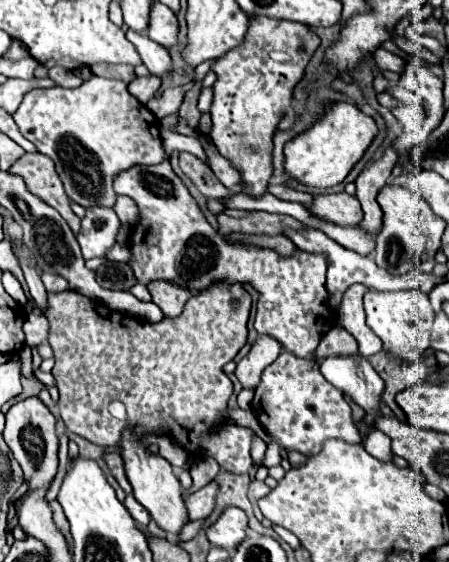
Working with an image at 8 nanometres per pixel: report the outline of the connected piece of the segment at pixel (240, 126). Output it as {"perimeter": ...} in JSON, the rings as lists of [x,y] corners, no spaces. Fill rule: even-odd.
{"perimeter":[[[252,18],[246,40],[242,46],[230,50],[222,56],[212,70],[218,80],[214,82],[214,102],[210,108],[212,130],[210,138],[216,144],[218,152],[232,164],[234,170],[242,176],[242,192],[248,196],[262,196],[268,192],[272,176],[272,134],[280,124],[280,118],[290,110],[294,102],[294,88],[304,76],[304,68],[318,48],[320,38],[304,24],[288,20],[270,20],[270,18]]]}

